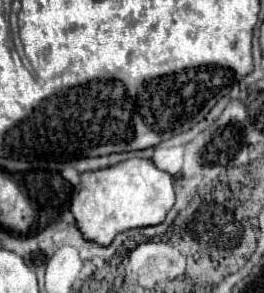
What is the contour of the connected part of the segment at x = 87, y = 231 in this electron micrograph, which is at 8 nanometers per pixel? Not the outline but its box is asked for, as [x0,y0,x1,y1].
[71,158,181,246]

